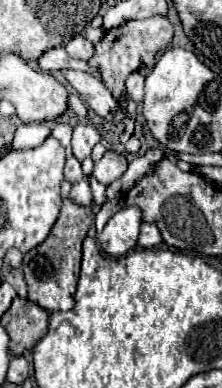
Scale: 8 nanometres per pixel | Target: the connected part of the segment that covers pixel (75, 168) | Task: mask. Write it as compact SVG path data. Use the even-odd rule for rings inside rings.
M72 155L72 157L68 157L68 161L66 161L66 167L64 167L64 179L66 181L70 181L70 183L76 183L76 181L80 181L84 177L84 173L82 173L82 167L80 167L80 161Z

